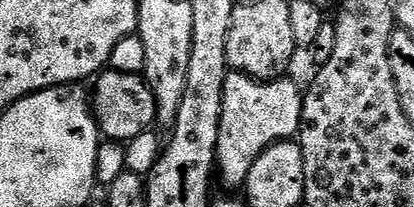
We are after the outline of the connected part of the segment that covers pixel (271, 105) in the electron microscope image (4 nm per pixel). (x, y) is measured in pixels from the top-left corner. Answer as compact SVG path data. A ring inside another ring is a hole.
M227 71L215 157L217 175L222 175L228 187L241 189L245 185L248 170L252 170L252 162L260 158L269 144L297 137L302 121L303 95L303 89L298 89L290 78L263 82L242 72Z

